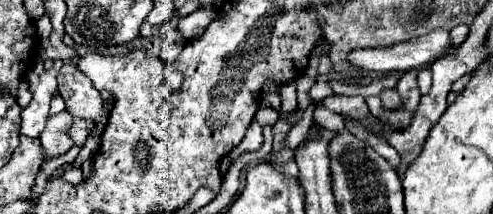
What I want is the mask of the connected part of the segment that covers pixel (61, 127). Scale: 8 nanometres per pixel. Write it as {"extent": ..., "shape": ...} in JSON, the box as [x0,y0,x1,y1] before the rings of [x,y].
{"extent":[40,112,74,160],"shape":[[[60,112],[60,114],[52,116],[52,118],[48,118],[46,128],[40,134],[42,154],[44,154],[46,160],[62,156],[62,154],[66,154],[74,146],[74,142],[68,136],[72,120],[74,118],[70,118],[70,114],[66,114],[66,112]]]}

